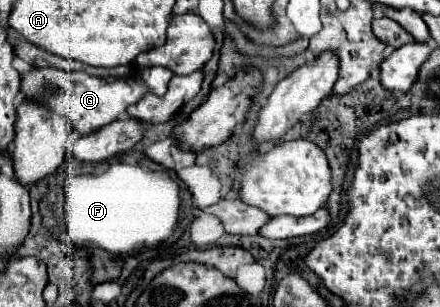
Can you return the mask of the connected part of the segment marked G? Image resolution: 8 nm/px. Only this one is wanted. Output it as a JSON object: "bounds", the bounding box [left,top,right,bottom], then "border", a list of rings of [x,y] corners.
{"bounds":[22,66,174,136],"border":[[[162,66],[144,68],[132,78],[116,80],[102,80],[86,72],[66,72],[60,68],[34,68],[22,76],[22,94],[26,100],[48,106],[48,110],[68,118],[80,136],[88,136],[94,130],[100,130],[102,126],[118,120],[126,108],[136,104],[146,92],[154,92],[158,96],[164,94],[172,76],[174,74]]]}

